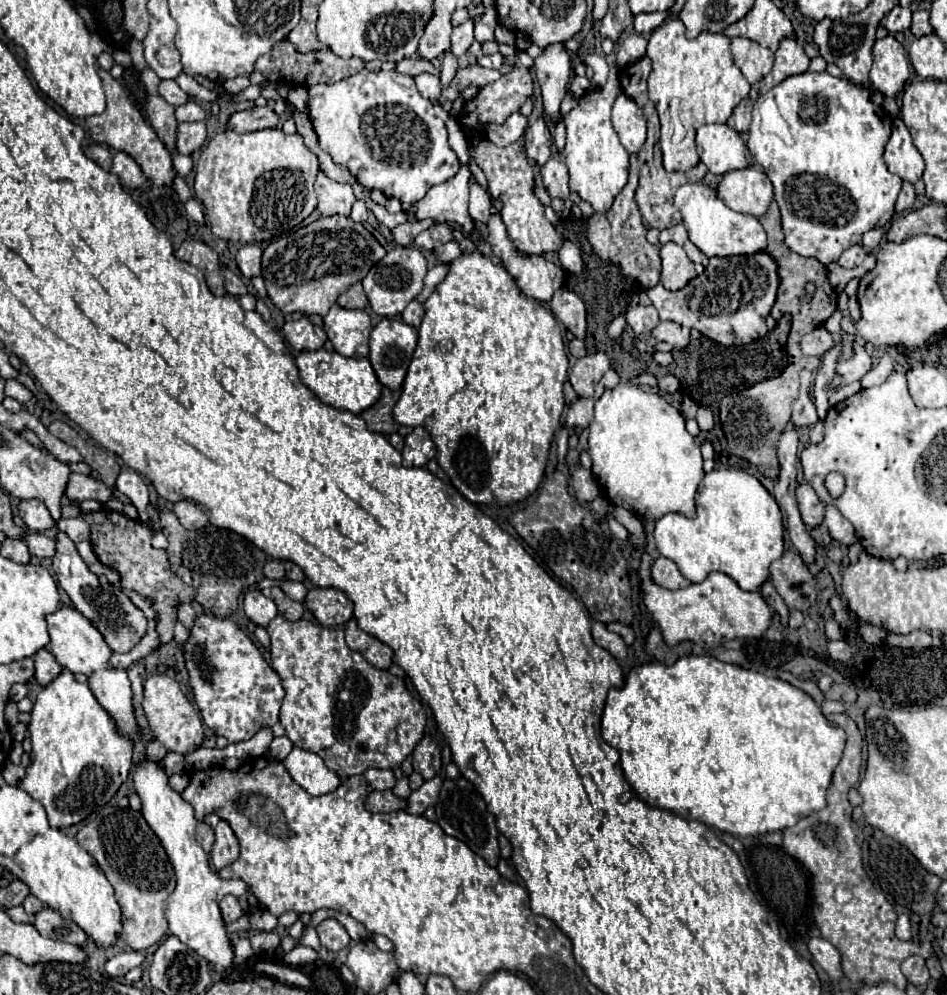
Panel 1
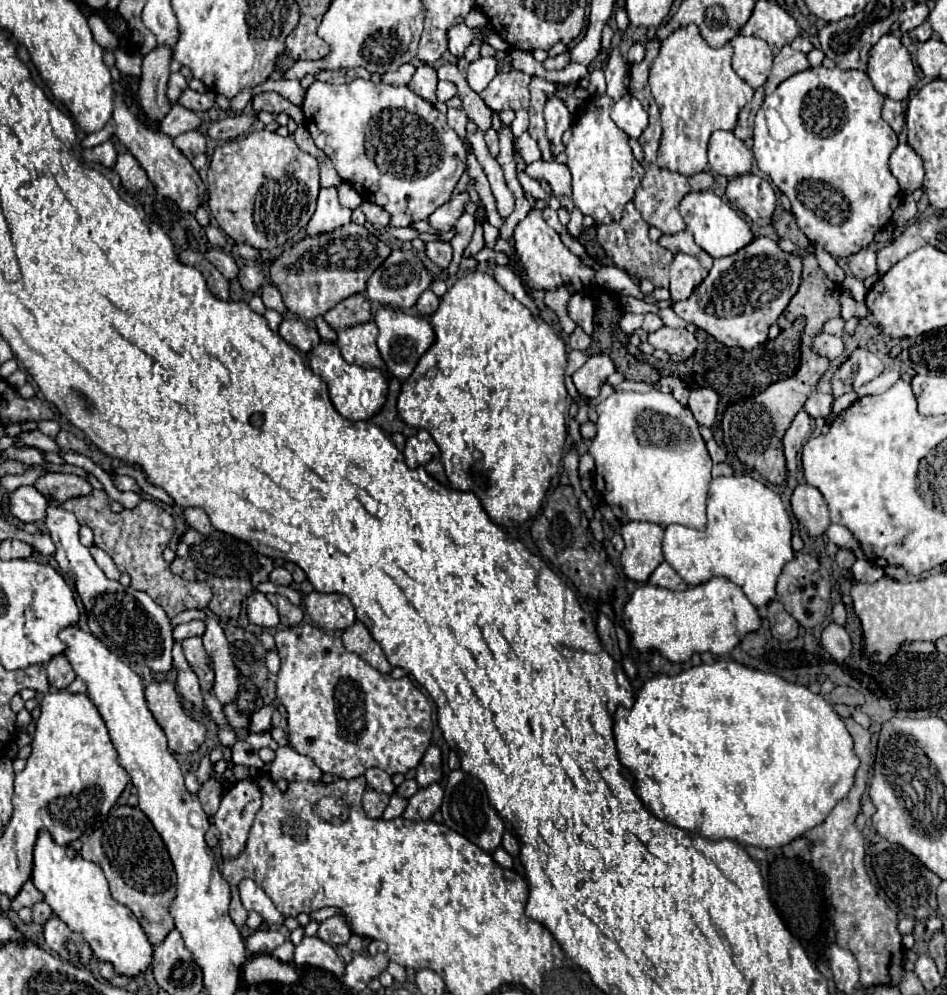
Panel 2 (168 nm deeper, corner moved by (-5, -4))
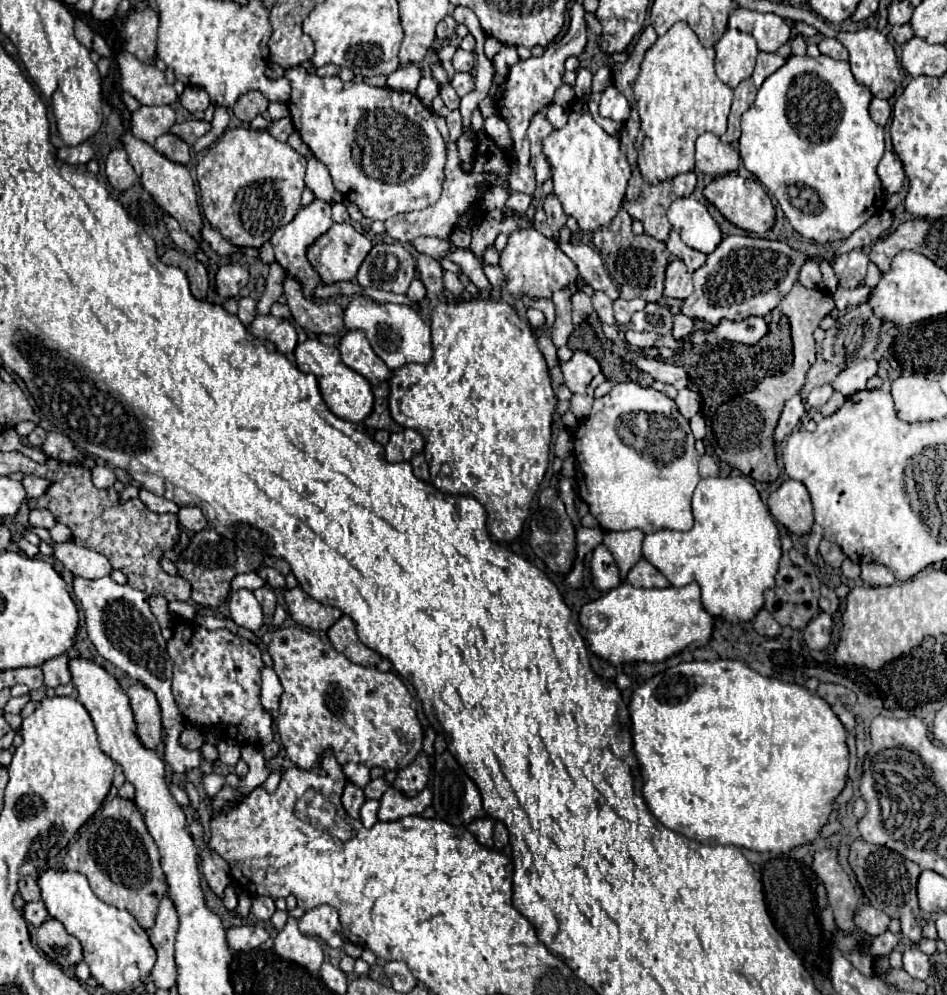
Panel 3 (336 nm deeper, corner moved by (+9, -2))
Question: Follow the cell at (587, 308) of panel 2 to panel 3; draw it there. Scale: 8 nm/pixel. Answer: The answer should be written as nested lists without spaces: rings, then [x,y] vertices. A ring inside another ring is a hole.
[[[574,293],[572,295],[572,321],[574,325],[580,325],[588,315],[592,313],[592,301],[584,293]]]

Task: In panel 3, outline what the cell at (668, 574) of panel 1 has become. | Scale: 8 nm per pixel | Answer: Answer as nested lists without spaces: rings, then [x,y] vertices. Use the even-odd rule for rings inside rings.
[[[646,559],[638,561],[630,569],[626,581],[634,587],[668,587],[670,585],[670,581],[654,565],[650,565]]]

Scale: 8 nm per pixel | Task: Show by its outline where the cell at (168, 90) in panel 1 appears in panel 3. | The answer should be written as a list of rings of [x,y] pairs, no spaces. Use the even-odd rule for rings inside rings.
[[[186,87],[184,93],[180,95],[180,105],[184,109],[188,109],[190,113],[194,113],[198,109],[204,111],[210,105],[210,99],[208,99],[204,89],[200,89],[200,87]]]

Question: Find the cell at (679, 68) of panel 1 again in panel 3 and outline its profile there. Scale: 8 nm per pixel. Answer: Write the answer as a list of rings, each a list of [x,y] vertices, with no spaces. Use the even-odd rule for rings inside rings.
[[[674,23],[668,33],[658,37],[658,41],[646,51],[642,69],[634,83],[634,95],[638,101],[644,131],[642,149],[638,153],[638,167],[642,169],[642,177],[652,185],[664,179],[672,179],[680,173],[694,171],[694,143],[698,135],[706,131],[722,135],[726,131],[726,119],[732,105],[732,89],[714,73],[714,49],[706,49],[686,23]]]

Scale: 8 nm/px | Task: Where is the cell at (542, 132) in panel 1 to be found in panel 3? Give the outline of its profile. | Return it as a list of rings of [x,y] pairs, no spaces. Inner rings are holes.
[[[492,115],[484,121],[486,133],[488,137],[492,137],[492,141],[498,147],[504,147],[504,151],[508,151],[508,147],[512,147],[512,139],[508,139],[508,125],[504,123],[504,119],[500,115]]]

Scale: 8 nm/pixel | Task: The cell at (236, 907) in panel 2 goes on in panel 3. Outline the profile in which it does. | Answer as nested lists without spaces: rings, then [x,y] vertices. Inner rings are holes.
[[[204,849],[204,851],[200,853],[200,857],[202,857],[200,871],[202,871],[202,875],[204,875],[206,883],[208,883],[208,889],[210,889],[218,899],[222,899],[222,897],[224,897],[224,889],[226,889],[228,883],[232,881],[232,879],[230,879],[230,867],[228,867],[228,863],[226,863],[222,857],[218,857],[216,853],[210,853],[208,849]]]

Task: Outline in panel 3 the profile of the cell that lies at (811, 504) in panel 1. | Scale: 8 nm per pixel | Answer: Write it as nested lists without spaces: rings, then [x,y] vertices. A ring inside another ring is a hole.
[[[784,481],[768,497],[768,509],[772,517],[794,535],[806,535],[812,529],[812,501],[800,481]]]

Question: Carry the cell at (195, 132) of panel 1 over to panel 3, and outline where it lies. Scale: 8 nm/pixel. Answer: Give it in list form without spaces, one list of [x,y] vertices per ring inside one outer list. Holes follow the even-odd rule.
[[[166,133],[160,139],[156,139],[154,147],[162,155],[166,155],[168,159],[172,159],[176,163],[188,163],[188,159],[190,159],[190,147],[188,147],[188,143],[184,143],[180,137],[176,137],[172,133]]]

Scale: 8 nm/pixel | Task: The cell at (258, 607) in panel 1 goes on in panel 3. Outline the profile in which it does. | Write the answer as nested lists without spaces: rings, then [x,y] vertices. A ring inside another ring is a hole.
[[[240,589],[240,591],[234,591],[230,595],[230,601],[228,601],[228,607],[230,607],[230,617],[250,629],[250,631],[256,631],[262,627],[262,607],[260,603],[256,601],[256,597],[252,595],[252,591],[248,589]]]

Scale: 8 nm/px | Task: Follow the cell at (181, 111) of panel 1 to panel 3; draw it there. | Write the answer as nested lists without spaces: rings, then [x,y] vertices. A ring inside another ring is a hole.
[[[142,105],[138,111],[132,113],[130,133],[152,145],[160,135],[168,133],[174,123],[176,123],[176,113],[170,105],[160,105],[160,107]]]

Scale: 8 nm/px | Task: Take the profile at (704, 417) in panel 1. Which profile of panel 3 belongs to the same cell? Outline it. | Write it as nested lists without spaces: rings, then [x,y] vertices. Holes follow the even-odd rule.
[[[682,389],[678,391],[678,395],[675,398],[675,403],[680,409],[680,413],[686,417],[686,419],[692,419],[698,411],[700,411],[700,395],[692,389]]]

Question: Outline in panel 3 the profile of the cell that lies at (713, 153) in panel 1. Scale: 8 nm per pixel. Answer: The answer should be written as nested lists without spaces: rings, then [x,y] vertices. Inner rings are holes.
[[[702,133],[696,141],[696,169],[706,175],[726,175],[734,173],[740,165],[740,155],[722,143],[718,135]]]

